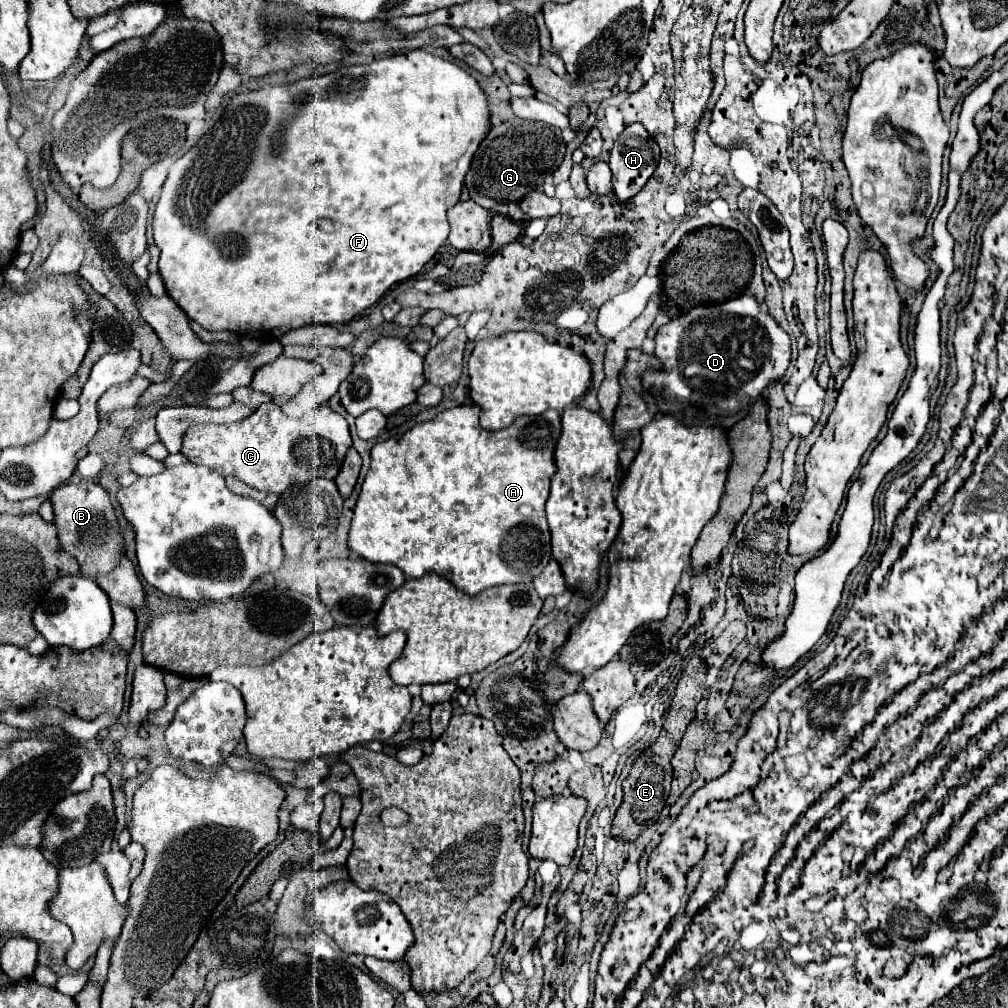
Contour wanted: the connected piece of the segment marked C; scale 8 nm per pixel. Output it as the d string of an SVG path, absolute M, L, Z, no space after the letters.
M264 403L244 421L228 425L194 425L186 431L182 453L196 465L210 467L220 475L234 475L250 487L282 493L294 483L316 477L334 479L352 447L348 423L328 405L316 407L300 419L282 413L278 405Z

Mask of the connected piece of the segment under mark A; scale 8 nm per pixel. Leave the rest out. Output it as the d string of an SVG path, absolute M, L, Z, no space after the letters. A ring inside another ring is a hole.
M458 405L452 409L446 409L438 413L432 421L420 423L404 433L404 437L394 437L384 443L376 443L372 447L372 467L362 483L362 491L356 501L354 519L348 535L348 545L354 549L360 557L368 561L382 561L398 565L406 577L422 577L428 571L434 571L442 577L450 575L450 581L464 593L476 595L488 587L506 585L506 583L530 583L536 575L542 573L542 569L550 561L550 531L546 523L544 503L550 493L550 477L556 471L554 465L554 447L560 437L560 413L554 409L544 411L536 417L518 417L508 429L500 431L486 431L478 423L478 405Z

